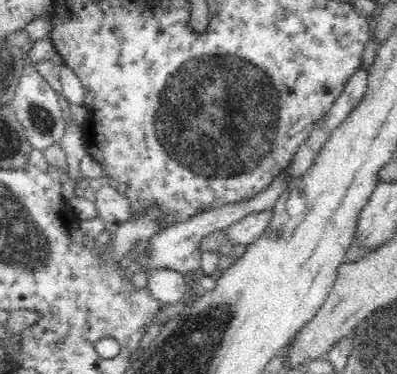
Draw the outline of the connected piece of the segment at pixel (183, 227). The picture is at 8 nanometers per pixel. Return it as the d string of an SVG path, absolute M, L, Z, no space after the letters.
M286 168L277 178L274 178L273 181L261 191L261 193L258 193L250 200L225 204L214 210L190 217L189 219L170 223L167 227L158 230L157 233L154 233L148 239L148 252L144 256L143 254L138 254L137 261L133 263L133 266L136 267L137 270L145 271L145 273L148 274L161 268L174 269L182 274L187 273L187 271L193 272L199 269L202 254L199 245L204 239L209 237L210 233L219 231L220 229L227 229L239 218L245 217L247 214L264 209L273 209L277 198L281 193L285 190L289 190L291 178L292 175L290 175L290 169Z

